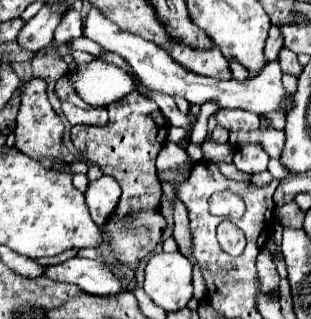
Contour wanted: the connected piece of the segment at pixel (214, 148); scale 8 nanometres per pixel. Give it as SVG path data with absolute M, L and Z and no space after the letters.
M207 139L203 145L203 159L205 161L211 161L211 163L231 163L231 153L233 153L233 147L229 143L215 143L213 139Z

